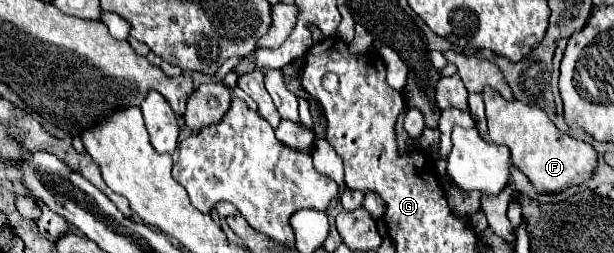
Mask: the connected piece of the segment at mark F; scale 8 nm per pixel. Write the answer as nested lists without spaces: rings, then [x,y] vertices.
[[[486,88],[482,92],[486,104],[486,122],[488,122],[488,138],[494,144],[504,144],[510,148],[512,162],[518,166],[540,192],[562,192],[570,186],[580,186],[598,166],[596,150],[576,138],[568,138],[560,132],[548,114],[530,104],[522,104],[520,100],[504,100],[494,88]]]

